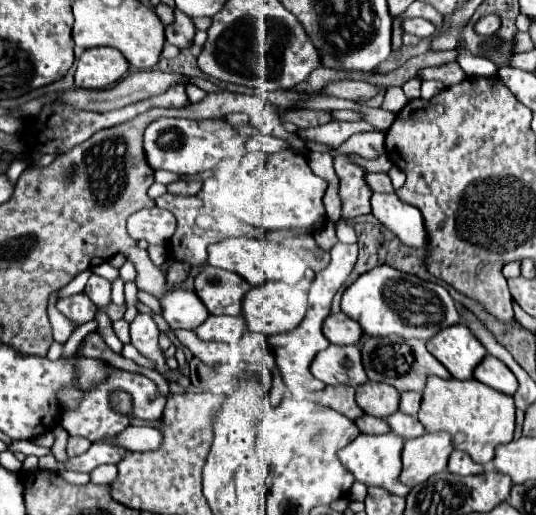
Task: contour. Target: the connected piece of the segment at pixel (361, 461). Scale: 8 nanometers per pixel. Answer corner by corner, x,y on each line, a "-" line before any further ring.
393,433
385,435
359,435
339,451
341,463
355,475
357,481
361,481
367,487
381,487
393,495
405,497
411,489
403,483
399,483
401,475
401,449
403,449
403,439

